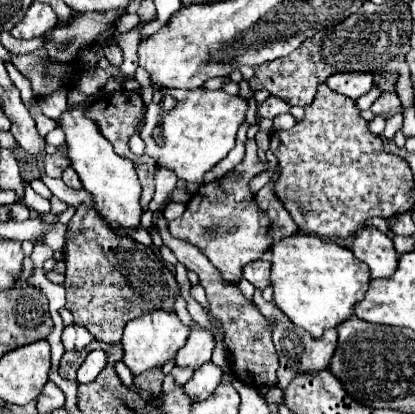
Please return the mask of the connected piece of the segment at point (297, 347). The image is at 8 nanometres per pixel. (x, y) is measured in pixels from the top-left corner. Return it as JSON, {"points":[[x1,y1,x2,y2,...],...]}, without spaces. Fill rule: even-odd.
{"points":[[256,290,254,292,254,302,258,306,258,310,268,316,270,320,274,320,272,324,272,340,274,340,274,346,276,346,276,352,280,356,280,368,278,368,278,388,284,390,288,388,288,384,292,382,294,376,298,374,316,374,316,372,322,372,328,368,330,364,330,358,336,350,336,340,338,340,338,332,336,330,328,330,324,332,324,336,320,340,314,340,306,330,294,326,278,308,274,302,266,302,262,298,262,290]]}

